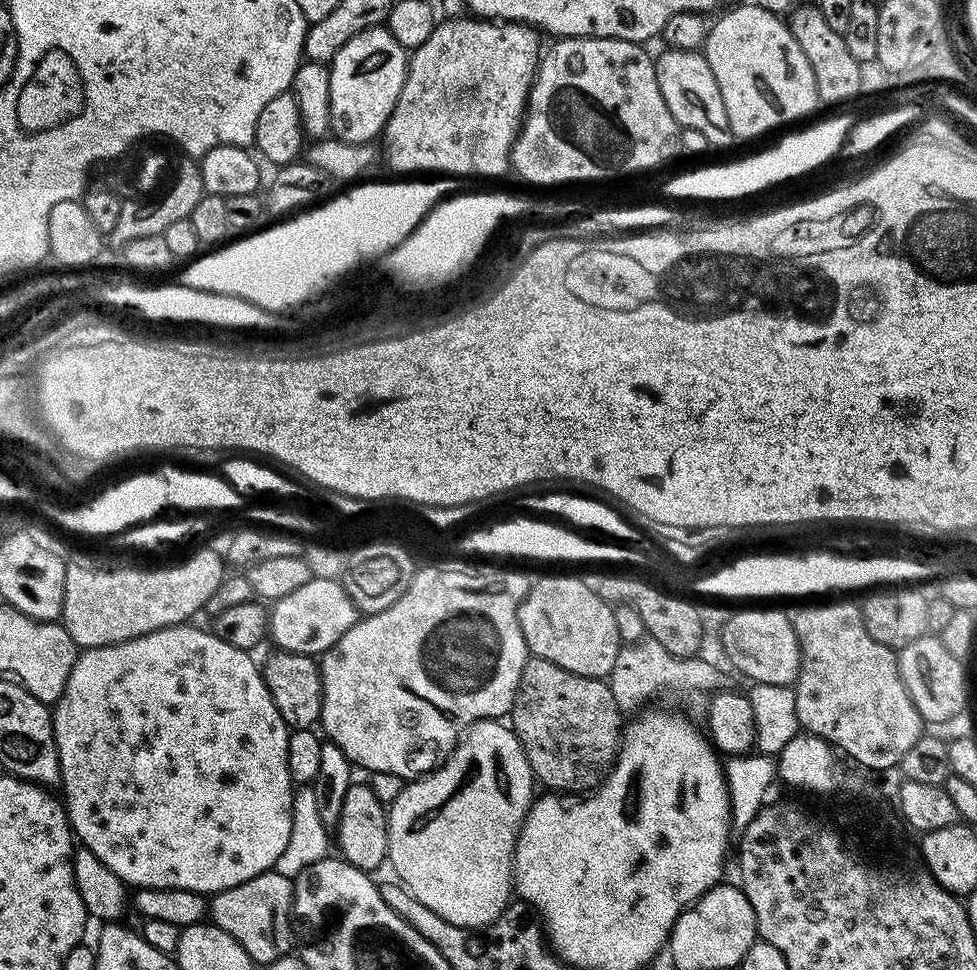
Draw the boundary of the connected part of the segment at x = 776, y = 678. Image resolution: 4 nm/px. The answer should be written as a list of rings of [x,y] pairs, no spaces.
[[[752,608],[749,612],[736,612],[722,624],[722,642],[726,654],[734,662],[743,676],[757,684],[786,684],[791,685],[800,672],[800,647],[794,634],[791,615],[786,611],[779,612],[776,608]]]

